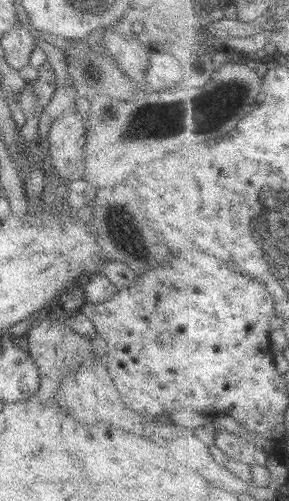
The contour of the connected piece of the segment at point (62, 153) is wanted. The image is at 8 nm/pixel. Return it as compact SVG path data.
M70 112L53 120L47 131L49 158L56 173L64 180L77 180L84 173L84 119Z

